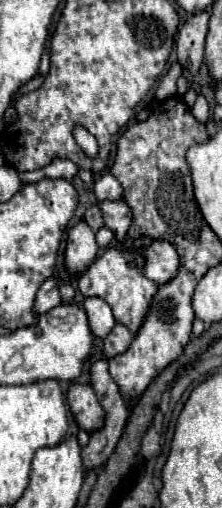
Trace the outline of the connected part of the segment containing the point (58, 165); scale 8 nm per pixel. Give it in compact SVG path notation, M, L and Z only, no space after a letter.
M57 158L41 168L41 170L35 170L35 172L21 172L21 178L29 184L29 182L38 182L42 178L64 178L66 180L72 181L72 179L77 175L77 166L69 159Z

